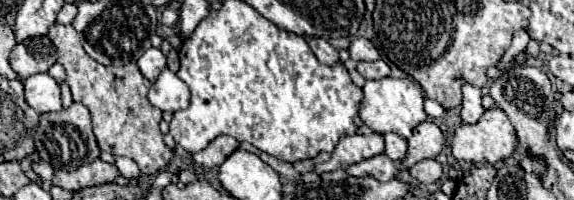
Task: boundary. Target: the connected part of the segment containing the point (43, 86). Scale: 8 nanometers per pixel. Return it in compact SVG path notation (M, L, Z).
M33 74L25 82L25 100L35 112L57 112L61 110L59 84L47 74Z

